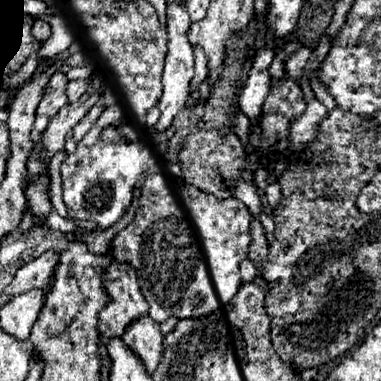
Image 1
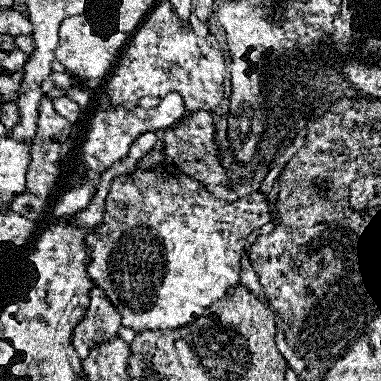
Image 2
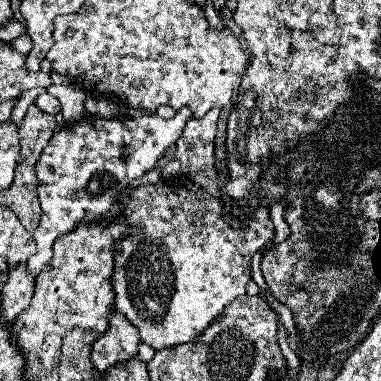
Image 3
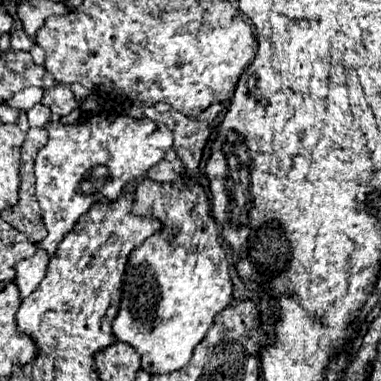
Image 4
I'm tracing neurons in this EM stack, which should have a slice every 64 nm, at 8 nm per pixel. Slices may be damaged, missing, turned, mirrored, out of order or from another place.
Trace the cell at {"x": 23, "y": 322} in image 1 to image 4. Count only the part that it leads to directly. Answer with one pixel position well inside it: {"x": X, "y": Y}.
{"x": 31, "y": 270}

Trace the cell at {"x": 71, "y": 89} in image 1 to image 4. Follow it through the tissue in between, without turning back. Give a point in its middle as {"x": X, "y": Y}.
{"x": 39, "y": 116}

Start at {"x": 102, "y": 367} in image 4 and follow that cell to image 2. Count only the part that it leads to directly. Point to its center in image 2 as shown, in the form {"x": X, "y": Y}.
{"x": 102, "y": 323}

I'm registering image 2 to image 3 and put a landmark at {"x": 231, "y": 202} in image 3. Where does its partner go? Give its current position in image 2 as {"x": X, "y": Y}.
{"x": 225, "y": 194}

